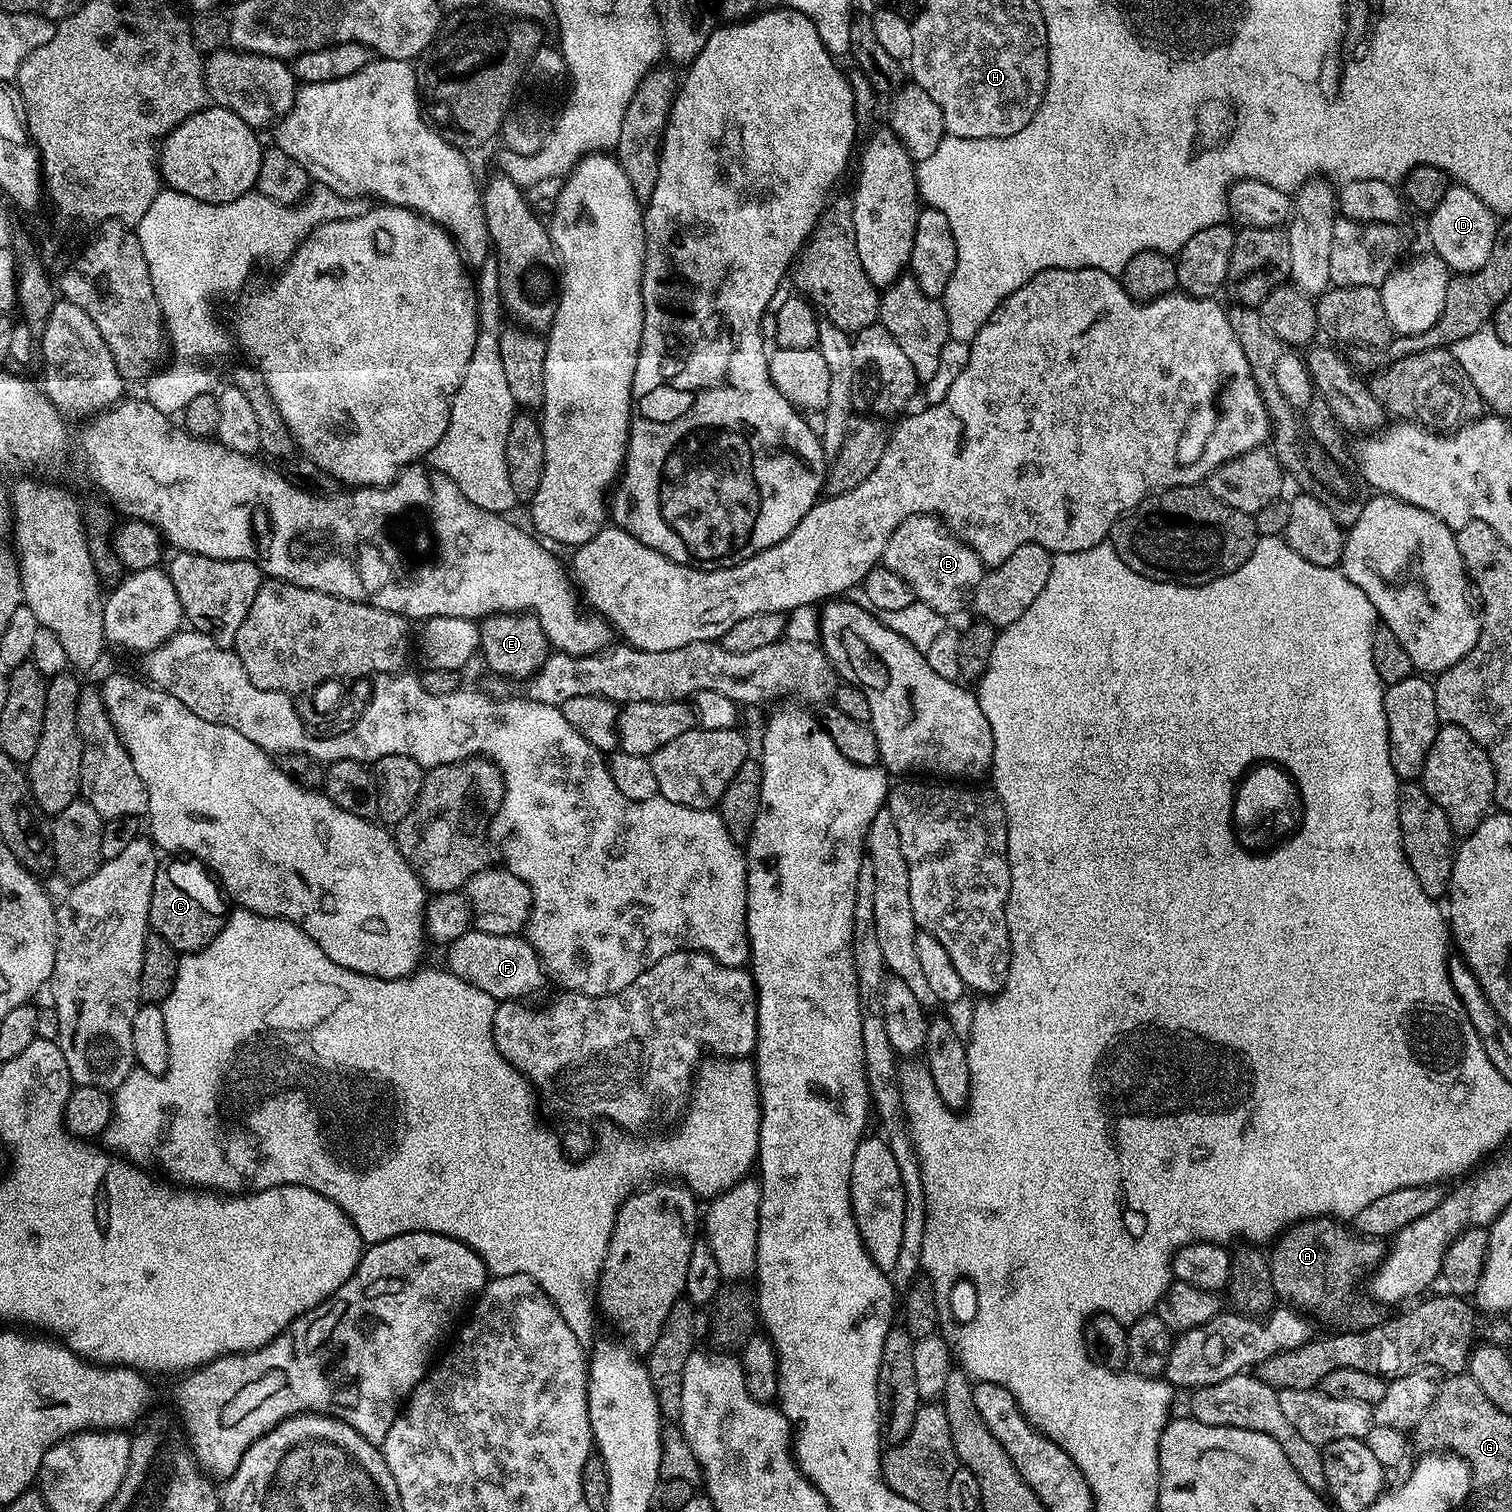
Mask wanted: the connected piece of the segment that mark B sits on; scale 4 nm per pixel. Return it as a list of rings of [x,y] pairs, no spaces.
[[[931,514],[908,516],[906,522],[890,534],[882,564],[894,570],[898,578],[906,578],[913,597],[930,606],[941,618],[948,618],[971,605],[972,595],[986,571],[973,548],[965,540],[959,540],[939,516]]]

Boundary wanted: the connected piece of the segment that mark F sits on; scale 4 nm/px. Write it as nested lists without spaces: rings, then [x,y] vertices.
[[[470,930],[453,944],[447,945],[446,952],[447,971],[470,982],[470,986],[478,986],[478,990],[486,990],[486,994],[490,994],[497,1002],[523,1001],[528,998],[524,996],[538,991],[544,984],[546,969],[540,962],[540,955],[534,950],[532,943],[520,934],[503,936]]]

